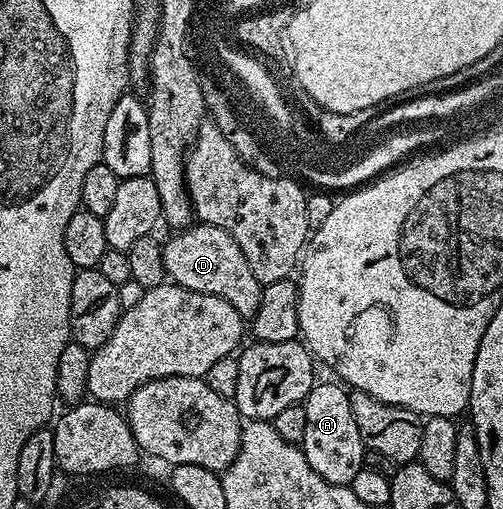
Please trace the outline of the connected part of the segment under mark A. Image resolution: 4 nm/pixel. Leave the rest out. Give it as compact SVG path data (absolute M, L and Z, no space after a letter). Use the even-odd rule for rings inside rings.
M316 382L302 405L305 409L305 437L301 444L305 461L320 477L325 477L333 485L348 486L364 467L365 448L361 429L353 417L353 405L348 388L342 382Z

